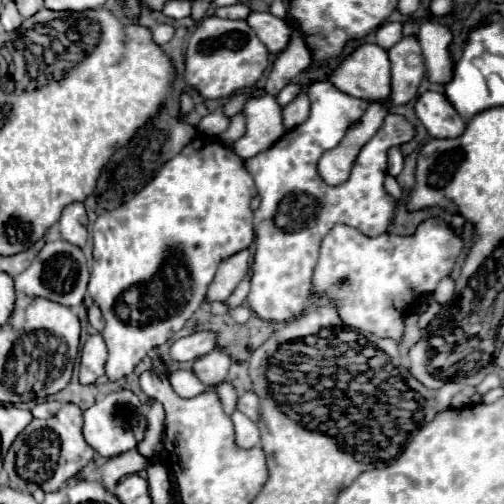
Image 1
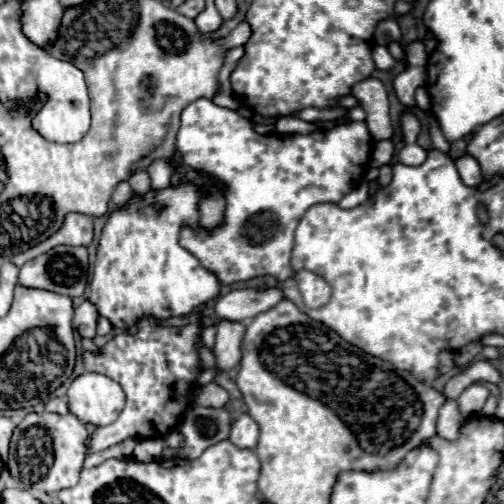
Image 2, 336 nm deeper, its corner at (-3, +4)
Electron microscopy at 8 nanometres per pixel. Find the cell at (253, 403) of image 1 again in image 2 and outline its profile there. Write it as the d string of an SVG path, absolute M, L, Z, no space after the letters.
M242 413L242 415L232 423L230 441L236 443L238 447L254 449L254 447L256 447L256 441L258 441L258 423L256 423L248 413Z

